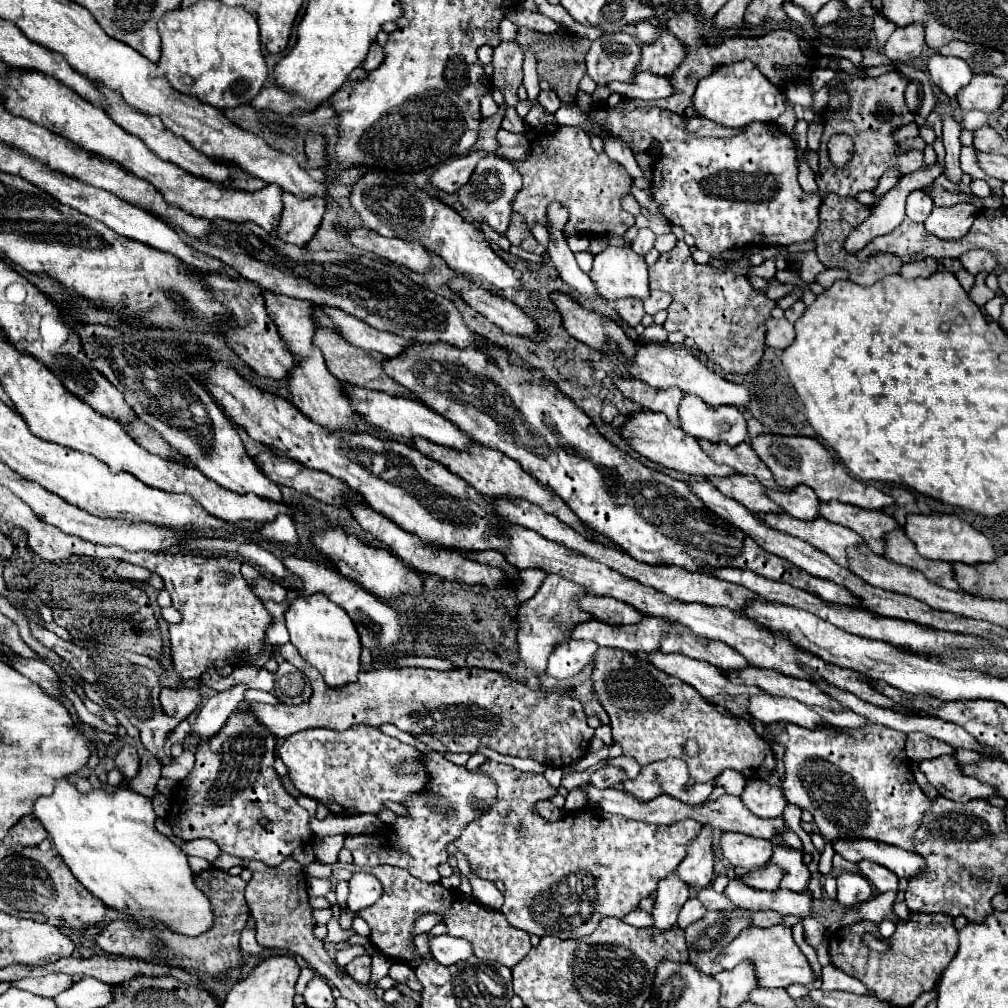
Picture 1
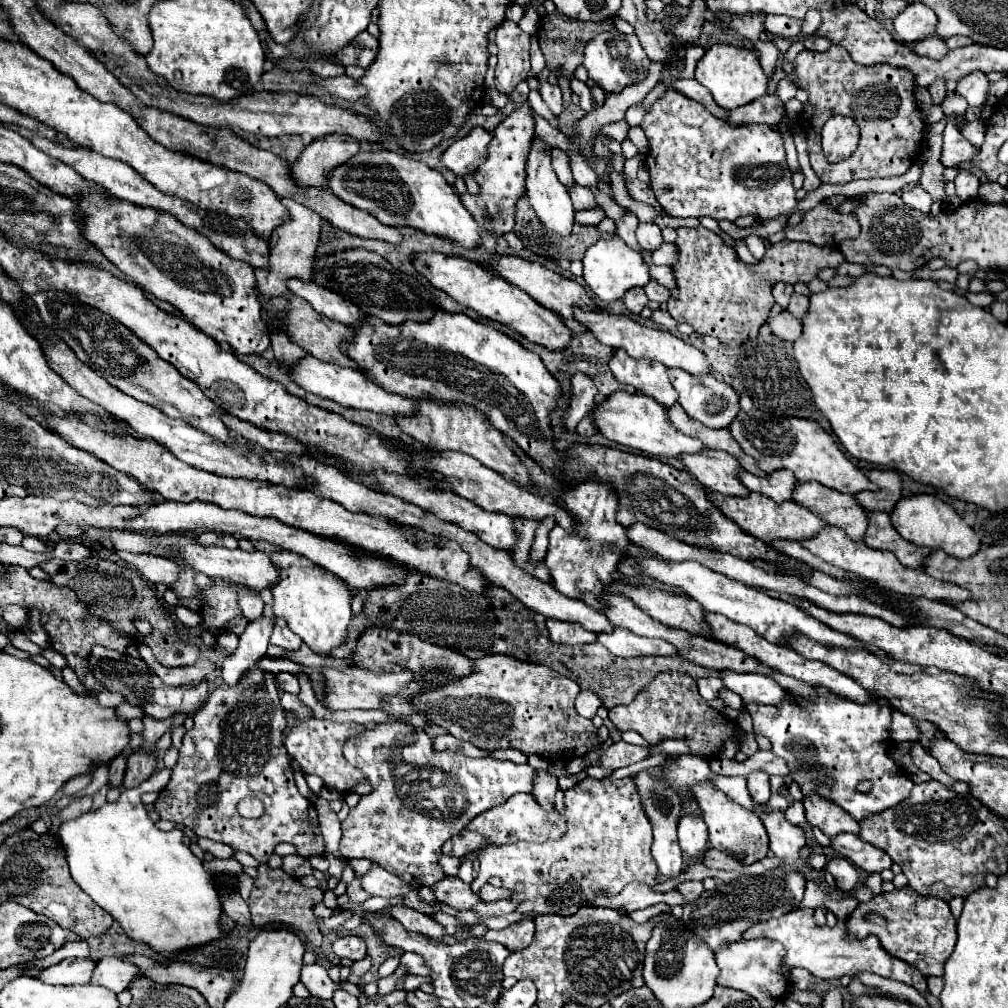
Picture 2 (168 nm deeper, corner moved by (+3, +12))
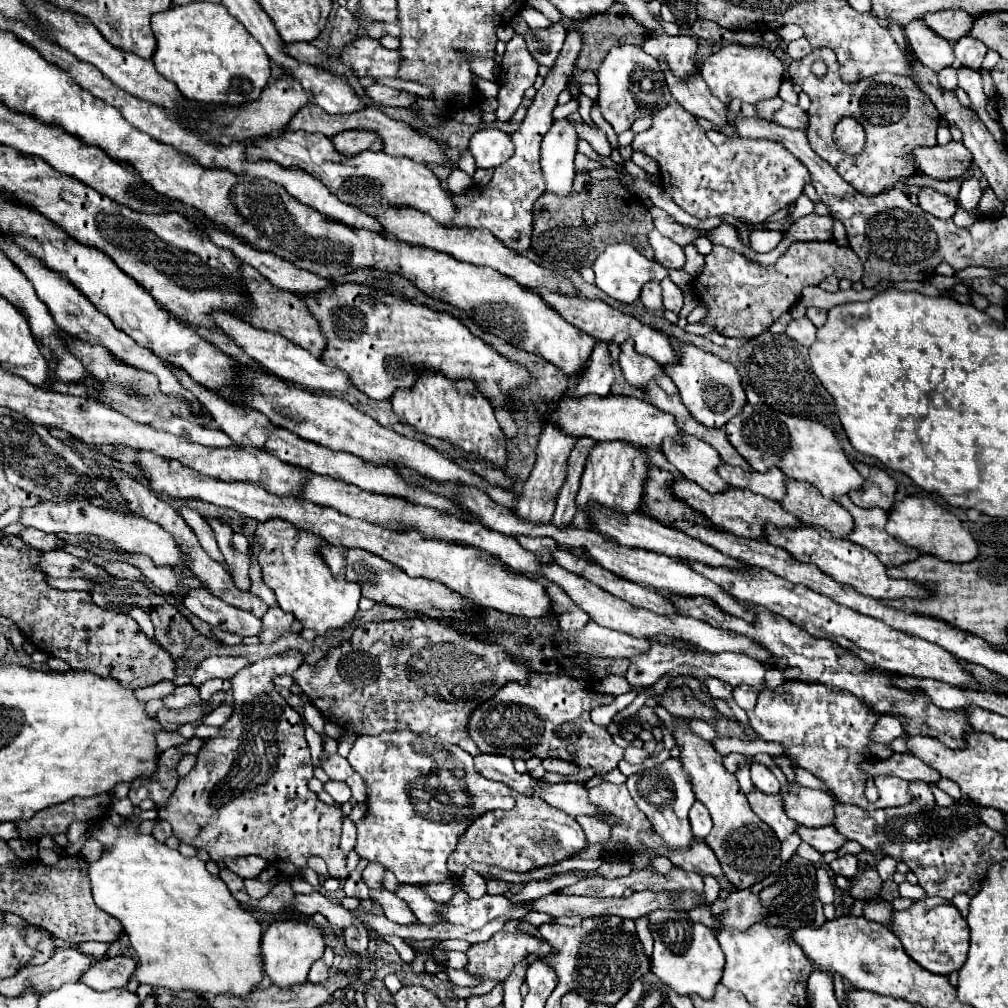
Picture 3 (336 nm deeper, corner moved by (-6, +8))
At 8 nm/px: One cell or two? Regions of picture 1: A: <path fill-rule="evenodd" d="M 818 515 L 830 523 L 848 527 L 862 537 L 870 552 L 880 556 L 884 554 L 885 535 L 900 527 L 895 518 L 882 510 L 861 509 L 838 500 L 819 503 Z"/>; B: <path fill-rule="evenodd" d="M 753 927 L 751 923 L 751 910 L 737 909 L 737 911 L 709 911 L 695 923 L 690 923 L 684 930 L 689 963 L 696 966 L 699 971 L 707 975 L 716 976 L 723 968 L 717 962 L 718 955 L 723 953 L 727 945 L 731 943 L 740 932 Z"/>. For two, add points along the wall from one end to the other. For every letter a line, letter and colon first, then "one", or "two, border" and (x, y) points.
A: one
B: one

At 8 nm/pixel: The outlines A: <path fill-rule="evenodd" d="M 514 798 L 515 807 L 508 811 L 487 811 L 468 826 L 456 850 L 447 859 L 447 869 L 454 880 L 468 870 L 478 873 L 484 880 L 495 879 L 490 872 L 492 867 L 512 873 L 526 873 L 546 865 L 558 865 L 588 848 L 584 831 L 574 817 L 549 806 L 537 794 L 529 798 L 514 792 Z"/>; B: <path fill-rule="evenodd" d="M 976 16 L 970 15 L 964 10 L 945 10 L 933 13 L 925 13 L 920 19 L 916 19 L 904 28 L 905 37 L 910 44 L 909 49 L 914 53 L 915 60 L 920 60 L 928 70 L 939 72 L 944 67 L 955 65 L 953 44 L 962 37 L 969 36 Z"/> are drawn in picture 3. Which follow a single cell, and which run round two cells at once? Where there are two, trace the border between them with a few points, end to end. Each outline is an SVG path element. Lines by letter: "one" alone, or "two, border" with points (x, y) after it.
A: one
B: two, border (922, 18), (935, 32), (952, 44)

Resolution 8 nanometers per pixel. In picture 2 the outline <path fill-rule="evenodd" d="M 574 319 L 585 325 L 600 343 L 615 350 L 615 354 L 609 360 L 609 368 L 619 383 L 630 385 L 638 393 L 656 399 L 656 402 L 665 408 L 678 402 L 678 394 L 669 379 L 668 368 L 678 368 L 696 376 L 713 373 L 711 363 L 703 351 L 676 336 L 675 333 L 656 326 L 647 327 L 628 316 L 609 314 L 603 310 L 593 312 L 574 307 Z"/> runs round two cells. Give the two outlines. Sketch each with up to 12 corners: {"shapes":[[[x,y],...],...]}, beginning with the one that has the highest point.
{"shapes":[[[574,307],[600,343],[687,374],[712,374],[703,351],[625,315]],[[624,349],[609,360],[612,375],[669,408],[678,394],[668,368],[632,359]]]}

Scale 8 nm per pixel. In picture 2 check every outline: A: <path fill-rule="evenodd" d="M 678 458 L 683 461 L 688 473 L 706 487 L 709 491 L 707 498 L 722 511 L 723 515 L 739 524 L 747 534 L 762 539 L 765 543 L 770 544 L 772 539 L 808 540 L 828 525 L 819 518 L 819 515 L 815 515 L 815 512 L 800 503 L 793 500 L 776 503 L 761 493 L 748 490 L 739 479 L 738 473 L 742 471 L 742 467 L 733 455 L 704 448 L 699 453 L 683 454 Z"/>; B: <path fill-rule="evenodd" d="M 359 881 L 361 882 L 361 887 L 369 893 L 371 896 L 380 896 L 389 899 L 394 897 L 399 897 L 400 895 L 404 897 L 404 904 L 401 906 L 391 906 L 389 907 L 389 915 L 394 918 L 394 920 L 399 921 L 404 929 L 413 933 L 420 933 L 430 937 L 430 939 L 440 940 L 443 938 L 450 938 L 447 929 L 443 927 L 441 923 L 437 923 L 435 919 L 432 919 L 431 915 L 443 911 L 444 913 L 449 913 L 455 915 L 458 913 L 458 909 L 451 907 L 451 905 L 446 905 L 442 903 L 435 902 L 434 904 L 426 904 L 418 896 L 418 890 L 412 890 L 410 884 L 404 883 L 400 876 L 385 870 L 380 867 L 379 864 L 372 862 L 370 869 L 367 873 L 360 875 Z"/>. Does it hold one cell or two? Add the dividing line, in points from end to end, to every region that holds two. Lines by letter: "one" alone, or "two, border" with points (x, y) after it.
A: two, border (709, 491), (737, 496), (746, 495), (751, 492)
B: two, border (403, 905), (417, 910), (430, 916)

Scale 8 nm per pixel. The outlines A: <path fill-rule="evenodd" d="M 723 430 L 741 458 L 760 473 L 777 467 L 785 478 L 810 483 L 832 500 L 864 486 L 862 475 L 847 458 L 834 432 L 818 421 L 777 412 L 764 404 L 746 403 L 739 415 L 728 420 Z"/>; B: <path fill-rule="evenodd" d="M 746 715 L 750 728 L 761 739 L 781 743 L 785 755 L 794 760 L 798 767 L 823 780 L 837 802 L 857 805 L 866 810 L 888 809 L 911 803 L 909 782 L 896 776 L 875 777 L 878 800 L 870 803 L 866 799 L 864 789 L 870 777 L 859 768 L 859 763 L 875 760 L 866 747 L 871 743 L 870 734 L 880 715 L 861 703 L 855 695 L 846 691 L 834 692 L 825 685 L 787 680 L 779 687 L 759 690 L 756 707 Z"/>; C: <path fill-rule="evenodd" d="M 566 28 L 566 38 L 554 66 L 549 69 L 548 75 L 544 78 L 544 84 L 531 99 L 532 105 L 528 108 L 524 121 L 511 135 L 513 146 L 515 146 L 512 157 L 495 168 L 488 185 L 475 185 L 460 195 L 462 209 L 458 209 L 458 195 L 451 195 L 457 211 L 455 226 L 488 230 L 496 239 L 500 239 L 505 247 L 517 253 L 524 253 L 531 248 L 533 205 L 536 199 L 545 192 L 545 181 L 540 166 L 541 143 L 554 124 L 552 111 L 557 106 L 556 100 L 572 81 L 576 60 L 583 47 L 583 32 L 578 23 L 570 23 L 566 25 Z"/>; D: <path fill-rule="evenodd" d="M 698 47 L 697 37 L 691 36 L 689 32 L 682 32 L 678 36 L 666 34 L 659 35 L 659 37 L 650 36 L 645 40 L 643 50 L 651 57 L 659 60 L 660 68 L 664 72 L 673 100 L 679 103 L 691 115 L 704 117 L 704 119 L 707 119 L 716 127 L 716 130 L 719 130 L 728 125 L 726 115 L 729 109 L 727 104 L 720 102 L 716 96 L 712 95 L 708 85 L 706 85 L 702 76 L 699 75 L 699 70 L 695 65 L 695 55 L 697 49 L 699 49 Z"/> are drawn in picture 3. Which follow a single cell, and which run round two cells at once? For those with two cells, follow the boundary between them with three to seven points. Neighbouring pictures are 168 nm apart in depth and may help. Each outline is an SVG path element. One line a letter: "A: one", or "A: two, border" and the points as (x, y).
A: one
B: one
C: one
D: two, border (660, 62), (677, 78), (684, 79), (698, 74)

